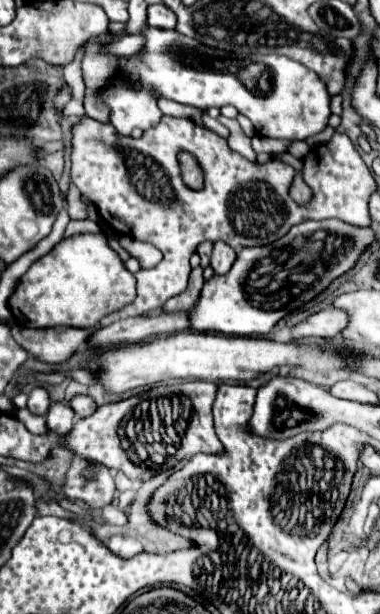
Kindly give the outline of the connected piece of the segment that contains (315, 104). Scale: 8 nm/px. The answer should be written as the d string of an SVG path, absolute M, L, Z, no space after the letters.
M145 25L145 29L143 29L143 37L145 37L145 47L141 49L141 53L131 55L131 57L121 57L121 59L119 59L119 65L117 65L117 81L111 83L109 87L105 87L105 89L99 91L101 101L103 101L103 103L109 107L109 111L111 111L111 113L109 113L109 121L113 123L113 127L115 127L121 135L129 135L135 127L149 129L149 127L157 125L162 117L162 112L159 107L157 107L157 101L159 101L161 97L171 99L171 101L177 101L177 103L185 103L185 105L193 105L193 107L201 107L201 109L233 105L233 107L237 107L239 113L243 113L245 117L251 119L251 123L253 123L257 135L275 137L275 139L289 139L289 141L293 141L293 139L307 139L307 137L311 137L311 135L323 131L325 125L327 125L327 121L329 121L329 115L331 115L331 109L329 109L329 97L331 97L331 95L327 93L325 85L321 83L321 79L317 79L317 75L313 75L313 71L309 71L307 67L303 67L301 63L297 63L297 61L293 61L293 59L289 59L289 57L283 57L283 55L265 55L265 57L263 57L263 55L261 55L261 57L259 57L259 55L249 55L247 59L241 59L241 61L247 61L247 63L261 63L261 65L263 65L263 67L261 67L261 77L259 77L259 81L255 81L255 85L253 85L253 89L251 89L251 87L247 87L247 85L243 83L243 79L239 79L239 75L235 73L235 55L233 55L233 53L227 53L227 51L221 51L221 49L213 49L213 47L205 47L205 45L201 45L199 41L195 41L195 39L191 39L191 37L187 37L187 35L179 33L179 31L175 31L175 29L159 29L159 27Z

